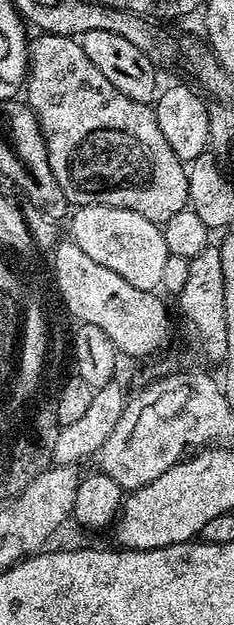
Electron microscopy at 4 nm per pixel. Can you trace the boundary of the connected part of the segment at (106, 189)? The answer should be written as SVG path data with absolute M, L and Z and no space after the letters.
M45 33L30 44L29 72L23 86L23 97L37 117L49 166L70 206L123 207L135 211L135 215L143 215L143 219L163 223L171 219L171 215L179 215L179 211L190 204L185 165L175 151L171 151L167 139L163 139L154 106L127 99L127 95L111 87L103 71L87 59L87 51L83 51L77 37Z

